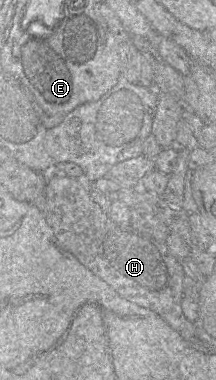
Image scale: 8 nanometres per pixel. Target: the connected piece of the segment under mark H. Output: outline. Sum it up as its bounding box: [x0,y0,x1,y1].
[44,173,199,340]

